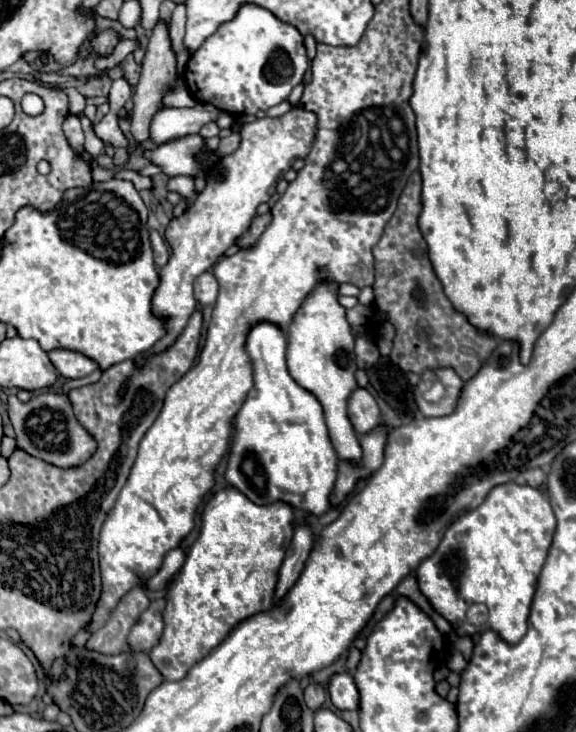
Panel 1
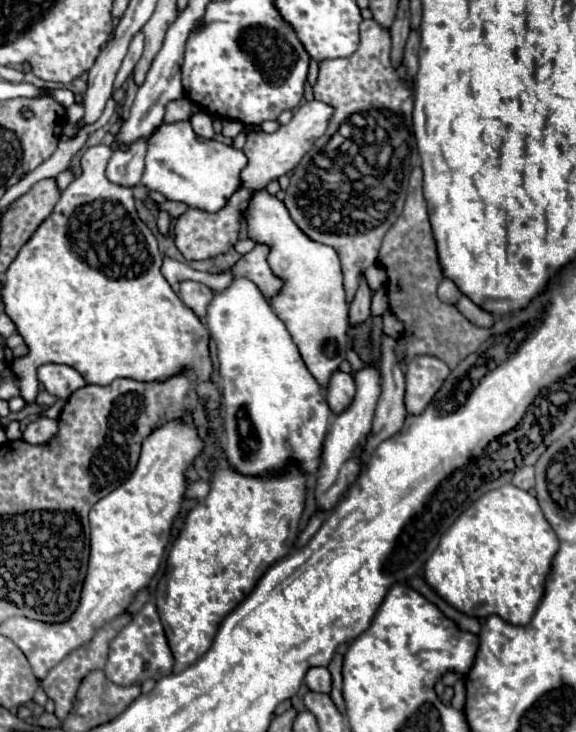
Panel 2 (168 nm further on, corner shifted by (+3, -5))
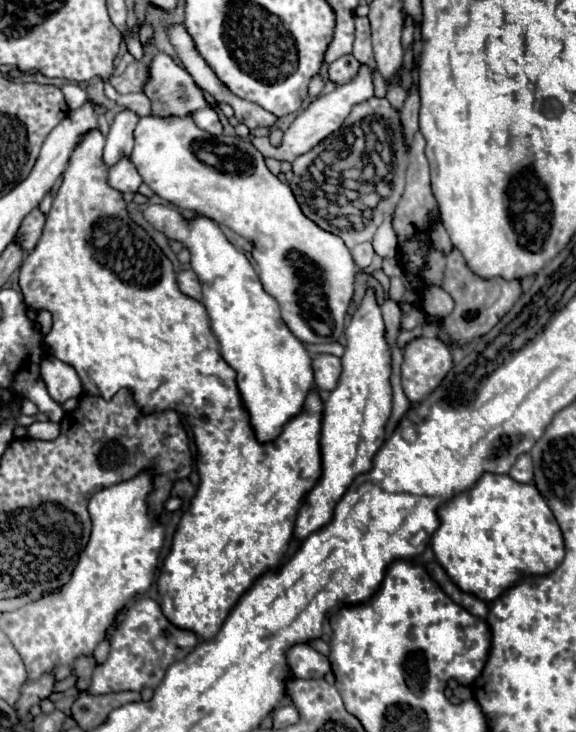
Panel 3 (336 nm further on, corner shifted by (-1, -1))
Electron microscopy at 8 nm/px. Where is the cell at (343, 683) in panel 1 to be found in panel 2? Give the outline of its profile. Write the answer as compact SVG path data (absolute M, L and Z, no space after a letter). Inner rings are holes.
M312 666L306 670L306 676L304 676L304 682L306 686L312 690L312 692L330 692L332 688L332 678L330 678L330 672L328 668L324 666Z

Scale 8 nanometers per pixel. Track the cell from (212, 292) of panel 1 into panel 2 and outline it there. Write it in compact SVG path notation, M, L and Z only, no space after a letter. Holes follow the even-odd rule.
M186 280L186 282L180 282L180 298L190 310L196 312L198 318L204 318L208 300L212 298L212 290L206 284Z

